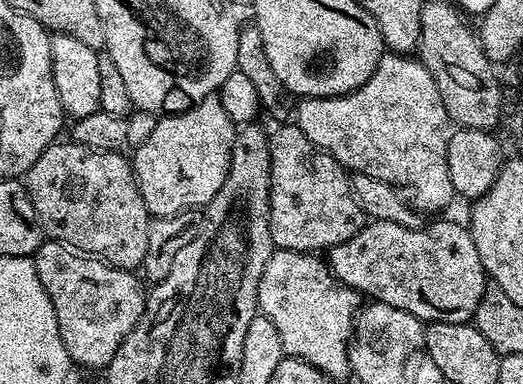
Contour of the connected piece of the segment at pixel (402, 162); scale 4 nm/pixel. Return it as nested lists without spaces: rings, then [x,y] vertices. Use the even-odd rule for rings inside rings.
[[[385,53],[372,76],[358,90],[347,95],[329,95],[326,99],[304,97],[299,103],[300,108],[294,111],[295,126],[306,133],[313,145],[333,155],[349,172],[361,171],[410,193],[410,202],[420,213],[440,211],[454,199],[447,165],[450,120],[442,105],[438,85],[434,85],[434,77],[430,77],[419,58],[404,53]]]

